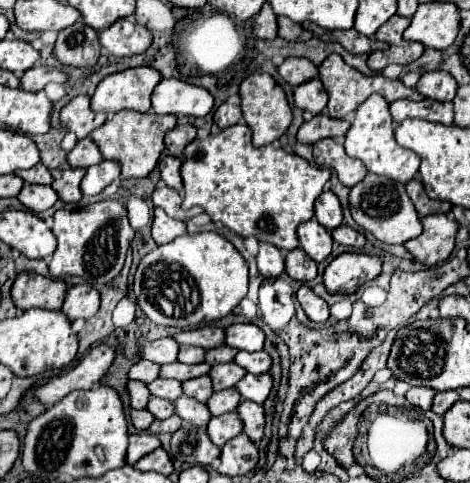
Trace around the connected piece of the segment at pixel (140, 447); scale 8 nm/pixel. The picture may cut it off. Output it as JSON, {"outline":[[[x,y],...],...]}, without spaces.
{"outline":[[[140,432],[140,434],[132,434],[130,438],[130,444],[128,444],[128,450],[126,450],[126,462],[128,464],[136,464],[142,456],[146,456],[148,452],[156,450],[160,446],[160,440],[156,436],[152,436],[150,432]]]}

